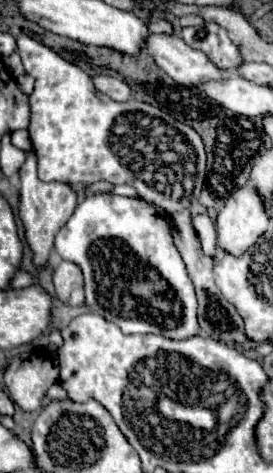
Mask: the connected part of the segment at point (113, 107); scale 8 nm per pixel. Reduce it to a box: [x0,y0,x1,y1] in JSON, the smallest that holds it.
[18,36,206,210]

